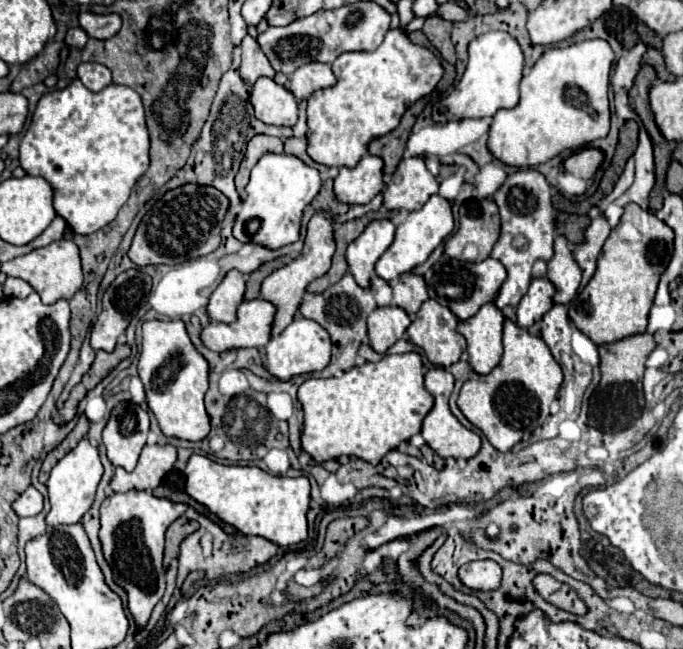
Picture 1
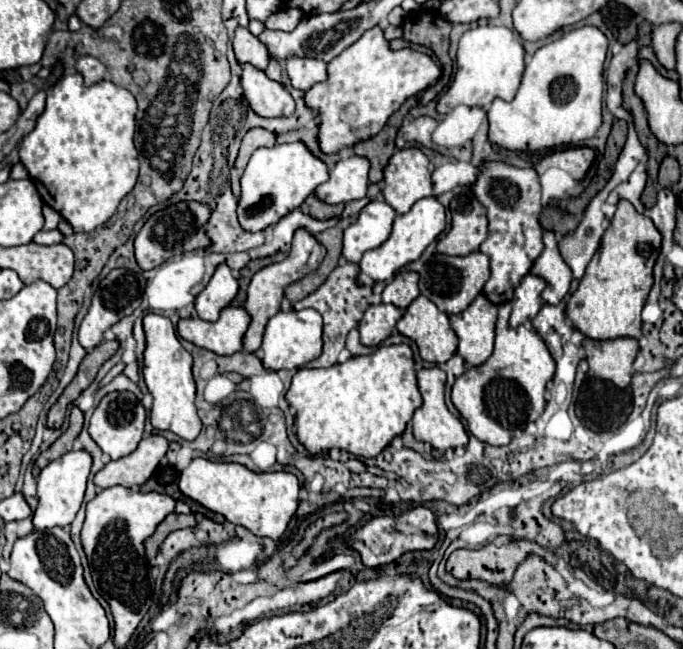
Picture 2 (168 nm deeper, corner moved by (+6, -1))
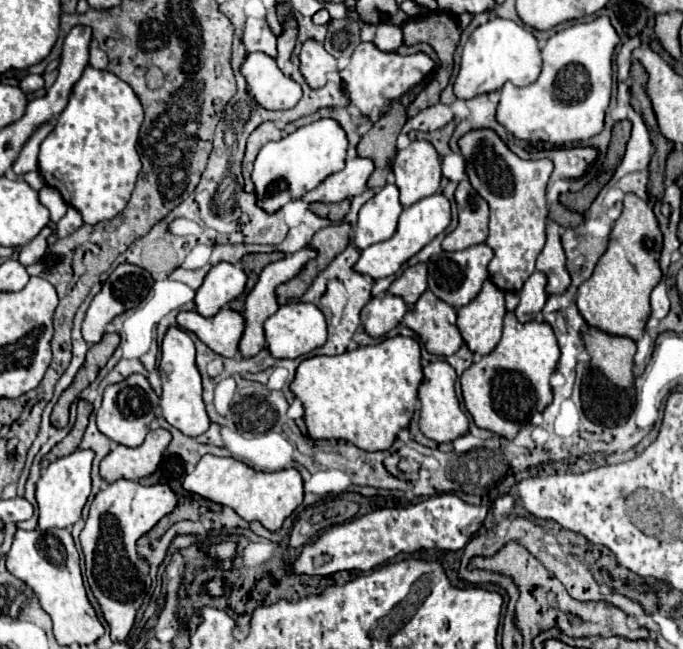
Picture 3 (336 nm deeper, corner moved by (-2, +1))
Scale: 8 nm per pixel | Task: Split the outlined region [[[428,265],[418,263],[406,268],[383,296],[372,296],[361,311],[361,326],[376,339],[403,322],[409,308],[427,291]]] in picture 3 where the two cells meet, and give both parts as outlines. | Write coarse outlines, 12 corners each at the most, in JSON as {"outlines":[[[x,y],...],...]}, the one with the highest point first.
{"outlines":[[[428,265],[406,268],[389,286],[409,307],[427,291]],[[397,295],[372,296],[361,326],[376,339],[403,322],[409,305]]]}

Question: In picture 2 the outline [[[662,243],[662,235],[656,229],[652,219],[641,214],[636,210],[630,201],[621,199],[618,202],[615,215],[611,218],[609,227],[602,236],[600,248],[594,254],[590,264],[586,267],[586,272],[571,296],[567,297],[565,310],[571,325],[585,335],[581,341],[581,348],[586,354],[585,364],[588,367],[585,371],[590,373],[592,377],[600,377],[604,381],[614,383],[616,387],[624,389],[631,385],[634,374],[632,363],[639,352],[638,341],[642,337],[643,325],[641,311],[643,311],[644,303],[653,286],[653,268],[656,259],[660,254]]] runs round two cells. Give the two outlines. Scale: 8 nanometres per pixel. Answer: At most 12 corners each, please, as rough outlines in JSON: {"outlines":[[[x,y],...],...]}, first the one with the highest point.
{"outlines":[[[621,199],[578,289],[589,339],[643,333],[662,235]],[[585,337],[585,371],[631,385],[637,339]]]}

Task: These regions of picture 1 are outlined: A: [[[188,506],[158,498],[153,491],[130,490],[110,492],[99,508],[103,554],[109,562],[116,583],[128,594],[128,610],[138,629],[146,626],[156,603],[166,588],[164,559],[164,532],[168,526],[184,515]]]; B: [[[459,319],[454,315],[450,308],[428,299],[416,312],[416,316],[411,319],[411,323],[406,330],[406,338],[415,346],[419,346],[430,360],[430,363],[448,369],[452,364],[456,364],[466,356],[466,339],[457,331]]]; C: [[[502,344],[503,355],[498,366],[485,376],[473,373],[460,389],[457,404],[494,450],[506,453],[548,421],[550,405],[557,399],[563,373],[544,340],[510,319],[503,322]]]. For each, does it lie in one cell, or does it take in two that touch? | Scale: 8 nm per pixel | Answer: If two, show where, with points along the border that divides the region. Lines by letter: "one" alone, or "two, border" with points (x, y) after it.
A: one
B: one
C: one

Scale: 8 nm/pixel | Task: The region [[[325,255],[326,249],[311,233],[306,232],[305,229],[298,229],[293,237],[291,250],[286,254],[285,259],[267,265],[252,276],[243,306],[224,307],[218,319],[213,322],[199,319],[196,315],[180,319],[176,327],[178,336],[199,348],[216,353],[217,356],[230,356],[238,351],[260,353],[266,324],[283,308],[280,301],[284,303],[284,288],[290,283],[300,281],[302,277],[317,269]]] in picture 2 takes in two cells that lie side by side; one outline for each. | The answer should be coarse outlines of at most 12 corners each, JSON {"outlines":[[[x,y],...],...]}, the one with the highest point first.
{"outlines":[[[298,229],[285,259],[252,276],[244,353],[260,353],[284,288],[317,269],[326,249]],[[224,307],[216,321],[180,319],[177,334],[199,348],[242,351],[250,316]]]}

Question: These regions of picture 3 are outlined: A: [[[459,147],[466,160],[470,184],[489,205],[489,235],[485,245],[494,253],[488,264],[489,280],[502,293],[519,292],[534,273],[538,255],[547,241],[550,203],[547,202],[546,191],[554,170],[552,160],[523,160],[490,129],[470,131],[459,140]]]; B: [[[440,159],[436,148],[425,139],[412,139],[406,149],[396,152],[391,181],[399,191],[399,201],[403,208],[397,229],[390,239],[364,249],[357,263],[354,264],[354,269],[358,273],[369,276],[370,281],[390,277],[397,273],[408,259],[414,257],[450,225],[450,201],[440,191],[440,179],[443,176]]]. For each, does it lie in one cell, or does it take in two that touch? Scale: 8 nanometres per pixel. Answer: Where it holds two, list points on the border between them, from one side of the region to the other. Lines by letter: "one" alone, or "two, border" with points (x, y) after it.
A: one
B: two, border (439, 191), (424, 196), (403, 208)

